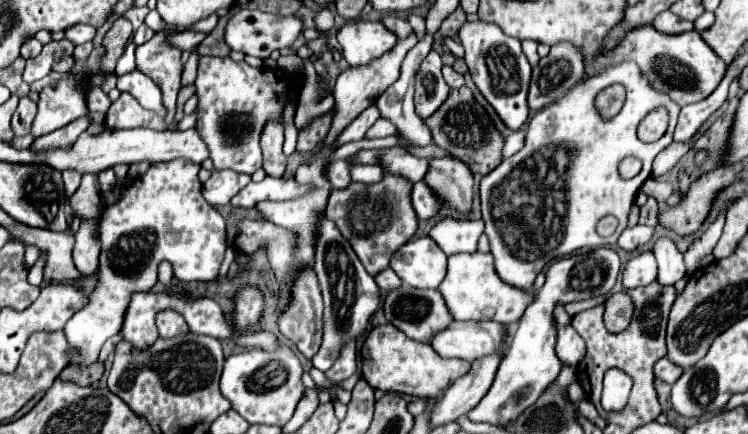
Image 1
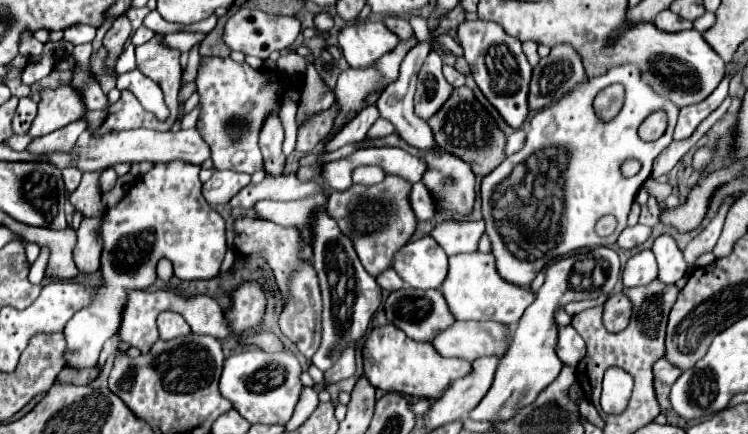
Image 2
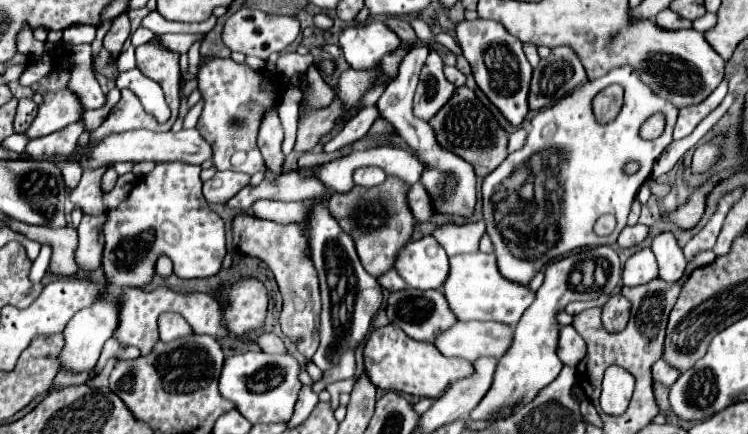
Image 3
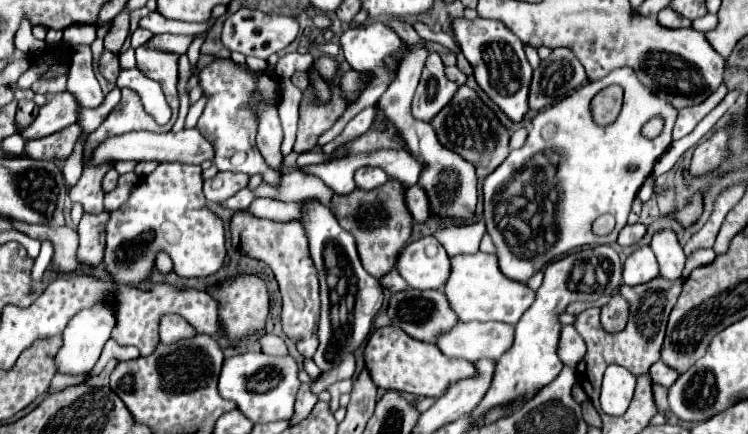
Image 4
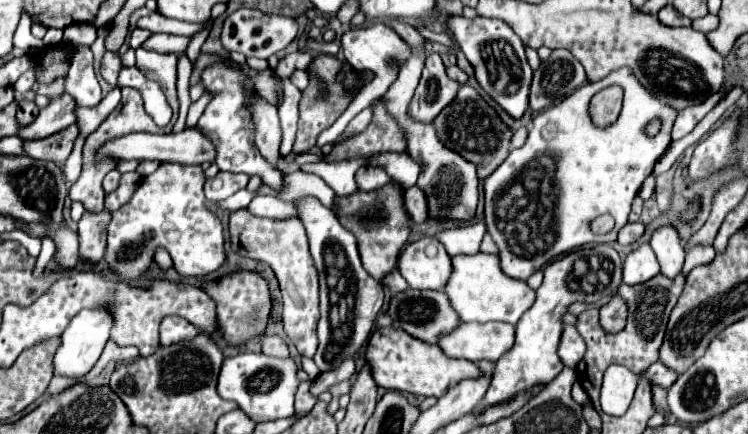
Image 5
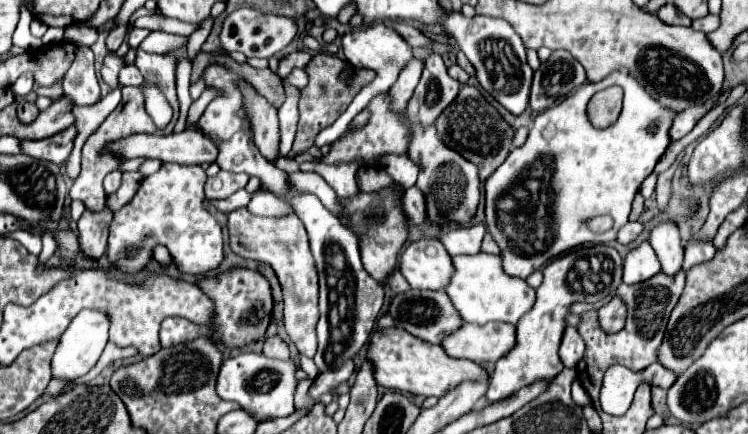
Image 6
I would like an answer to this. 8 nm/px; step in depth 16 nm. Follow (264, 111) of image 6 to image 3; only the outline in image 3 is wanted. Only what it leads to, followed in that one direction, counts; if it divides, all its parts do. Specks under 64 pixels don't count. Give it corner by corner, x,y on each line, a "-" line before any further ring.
270,110
260,124
258,146
260,146
260,152
264,156
266,168
274,174
282,174
282,168
284,168
284,154
280,148
282,140
284,140
284,130
282,130
280,118
274,110

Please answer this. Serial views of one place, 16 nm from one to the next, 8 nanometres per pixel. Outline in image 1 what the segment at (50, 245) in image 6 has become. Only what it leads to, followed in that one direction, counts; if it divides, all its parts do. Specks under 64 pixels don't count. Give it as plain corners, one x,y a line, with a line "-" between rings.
41,254
37,262
30,269
28,273
28,281
31,285
39,286
42,283
45,259
46,259
46,254

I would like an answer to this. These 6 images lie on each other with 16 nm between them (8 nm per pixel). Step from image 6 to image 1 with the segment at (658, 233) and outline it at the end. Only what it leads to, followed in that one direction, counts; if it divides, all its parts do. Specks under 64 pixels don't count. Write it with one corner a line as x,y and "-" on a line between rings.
662,238
654,244
654,256
658,262
658,284
674,286
686,276
684,256
678,252
676,244
670,238

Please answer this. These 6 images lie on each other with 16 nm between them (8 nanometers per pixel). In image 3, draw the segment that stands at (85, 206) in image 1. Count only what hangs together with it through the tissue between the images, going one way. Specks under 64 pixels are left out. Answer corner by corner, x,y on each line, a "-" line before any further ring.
106,168
98,170
86,170
82,174
80,184
70,192
70,200
74,206
82,210
82,214
98,216
104,212
102,204
102,188
100,188
100,178
106,172

